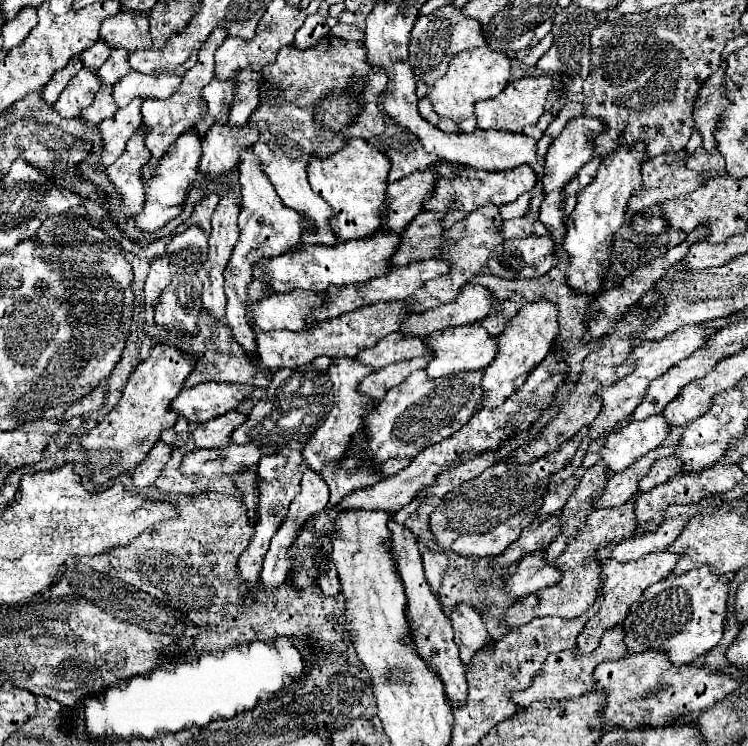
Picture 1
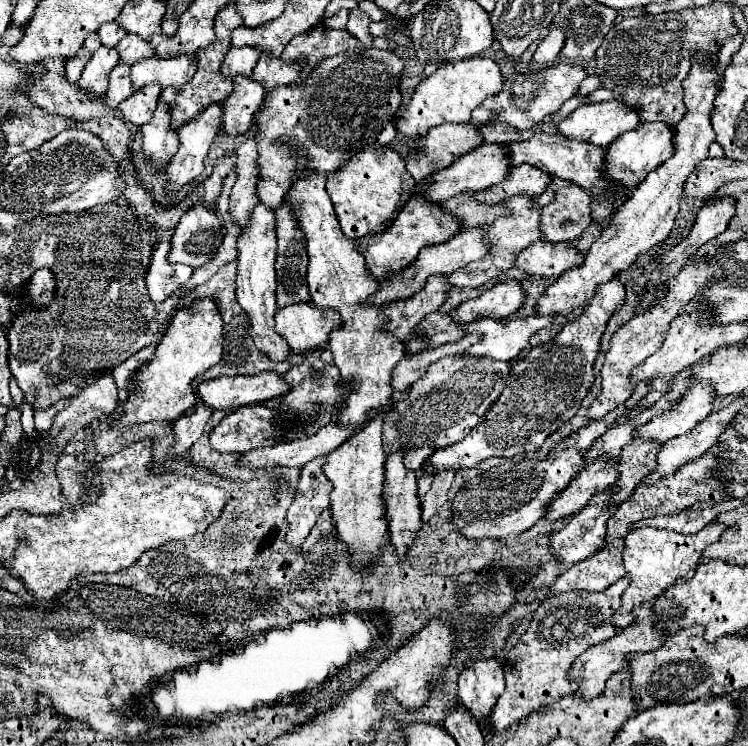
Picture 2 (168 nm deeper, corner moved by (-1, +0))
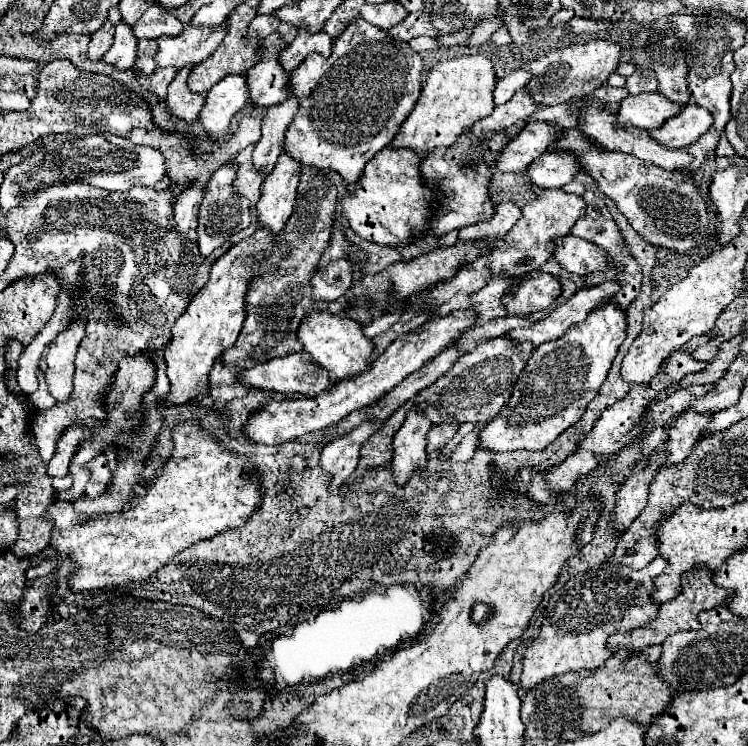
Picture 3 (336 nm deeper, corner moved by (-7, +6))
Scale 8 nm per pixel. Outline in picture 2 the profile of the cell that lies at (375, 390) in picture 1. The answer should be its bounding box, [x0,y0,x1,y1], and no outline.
[392,336,476,392]

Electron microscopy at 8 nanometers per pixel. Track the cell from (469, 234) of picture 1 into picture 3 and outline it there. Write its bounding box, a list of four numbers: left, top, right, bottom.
[490,188,586,276]

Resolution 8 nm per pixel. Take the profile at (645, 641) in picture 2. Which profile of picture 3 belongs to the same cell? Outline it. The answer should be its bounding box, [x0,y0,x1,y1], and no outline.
[614,566,732,650]

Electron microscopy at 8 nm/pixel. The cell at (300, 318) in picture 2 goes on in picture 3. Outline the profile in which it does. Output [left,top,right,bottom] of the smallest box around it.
[298,312,374,382]

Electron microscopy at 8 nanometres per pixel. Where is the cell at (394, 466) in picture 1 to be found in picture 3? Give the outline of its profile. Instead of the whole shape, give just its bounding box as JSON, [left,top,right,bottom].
[428,424,460,454]

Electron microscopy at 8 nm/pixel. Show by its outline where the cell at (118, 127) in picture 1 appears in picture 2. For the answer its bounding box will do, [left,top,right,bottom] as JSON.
[118,86,162,128]

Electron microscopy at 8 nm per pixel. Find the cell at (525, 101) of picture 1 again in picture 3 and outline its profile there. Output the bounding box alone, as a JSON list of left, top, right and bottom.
[524,40,624,106]

